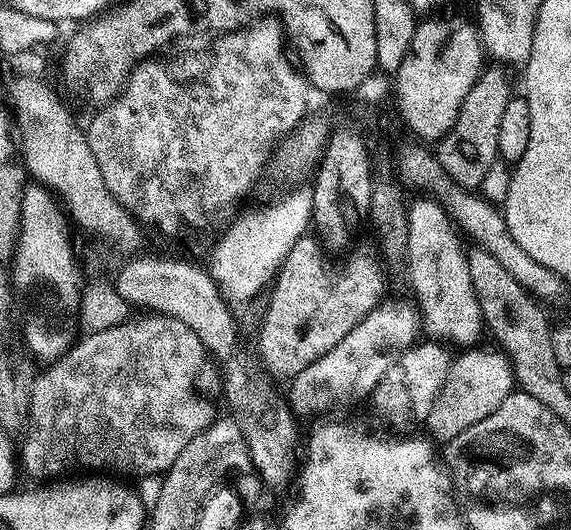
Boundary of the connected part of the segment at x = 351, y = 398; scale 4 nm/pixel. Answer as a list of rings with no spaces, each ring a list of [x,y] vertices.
[[[390,300],[379,303],[346,334],[344,340],[334,345],[309,368],[290,379],[290,408],[300,419],[323,418],[338,410],[347,410],[358,402],[366,403],[377,388],[381,376],[397,357],[413,346],[421,330],[418,309]]]

